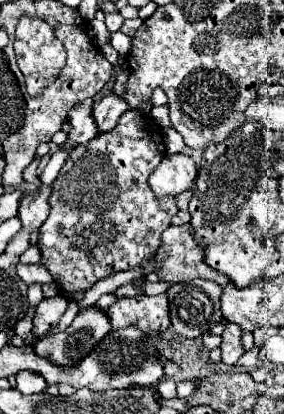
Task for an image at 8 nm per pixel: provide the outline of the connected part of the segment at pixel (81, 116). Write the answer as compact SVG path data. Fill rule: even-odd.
M88 99L80 107L76 107L68 113L68 123L72 125L72 129L68 131L68 139L66 139L66 143L60 145L60 149L74 149L78 145L86 145L92 137L96 137L96 123L92 121L92 115L88 113L92 103L94 101Z

